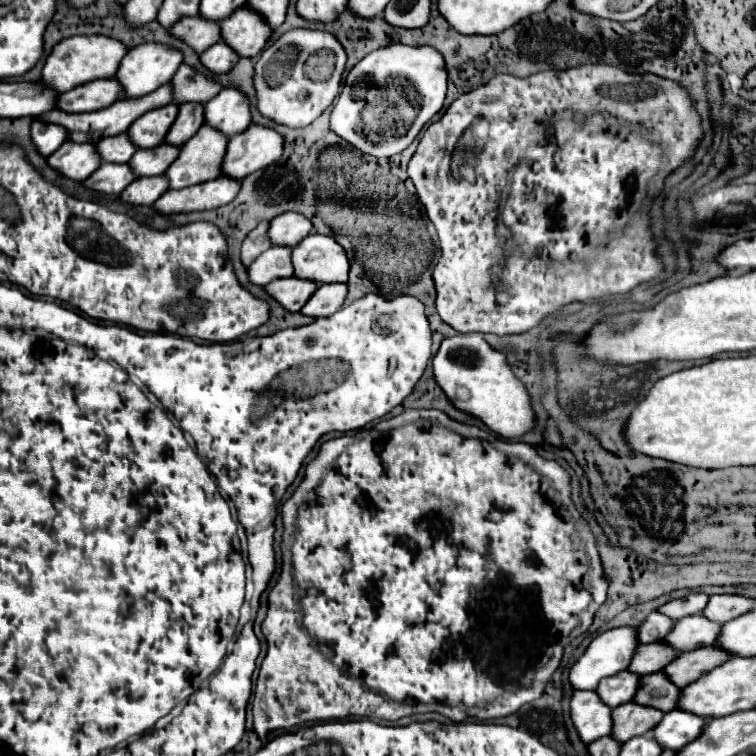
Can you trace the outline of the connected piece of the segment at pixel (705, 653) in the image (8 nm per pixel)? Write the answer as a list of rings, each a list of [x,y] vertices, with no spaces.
[[[710,645],[710,647],[702,647],[702,649],[680,653],[664,669],[664,673],[668,673],[668,677],[678,687],[686,687],[688,683],[700,679],[704,673],[712,671],[714,667],[722,665],[724,661],[728,661],[728,653],[724,653],[722,649],[716,649],[714,645]]]

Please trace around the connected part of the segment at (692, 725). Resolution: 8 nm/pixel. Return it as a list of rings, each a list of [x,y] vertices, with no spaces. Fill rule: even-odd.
[[[672,709],[654,727],[654,737],[664,749],[680,751],[704,731],[704,725],[708,725],[708,721],[708,717],[696,717],[696,713]]]

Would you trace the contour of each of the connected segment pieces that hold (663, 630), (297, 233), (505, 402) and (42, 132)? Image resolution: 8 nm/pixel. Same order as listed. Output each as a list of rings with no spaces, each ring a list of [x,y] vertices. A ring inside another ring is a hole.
[[[652,611],[646,617],[646,621],[638,627],[638,641],[640,643],[660,641],[668,635],[668,631],[672,631],[672,625],[674,625],[674,621],[664,617],[660,611]]]
[[[296,211],[282,213],[270,221],[268,235],[274,245],[298,245],[308,233],[312,231],[312,223],[308,223],[308,217]]]
[[[454,335],[442,341],[434,355],[434,377],[448,399],[462,411],[482,419],[492,431],[506,439],[522,437],[536,427],[532,397],[524,383],[514,375],[502,351],[492,349],[482,335]]]
[[[34,119],[34,123],[32,123],[32,139],[34,139],[38,151],[44,157],[48,157],[68,139],[68,129],[64,129],[62,125],[44,123],[40,119]]]

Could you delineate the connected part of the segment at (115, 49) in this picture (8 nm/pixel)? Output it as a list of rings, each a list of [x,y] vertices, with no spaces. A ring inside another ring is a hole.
[[[92,35],[68,37],[68,39],[60,41],[54,47],[54,51],[50,53],[50,57],[46,59],[46,65],[42,69],[42,81],[60,93],[66,93],[66,91],[74,89],[76,85],[114,77],[116,69],[120,67],[120,61],[124,59],[126,53],[128,53],[128,47],[120,41],[114,41],[114,37],[92,37]],[[100,75],[106,75],[106,77],[100,77]]]

